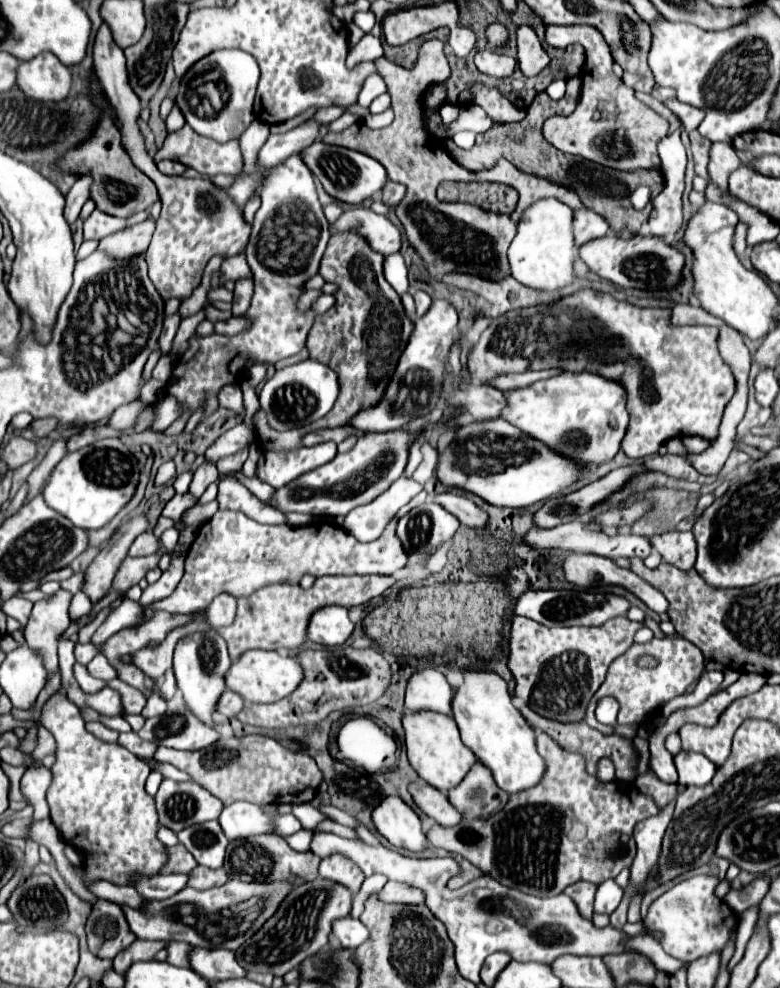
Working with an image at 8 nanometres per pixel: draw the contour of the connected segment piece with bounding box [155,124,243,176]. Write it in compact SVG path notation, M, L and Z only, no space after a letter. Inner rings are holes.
M187 124L181 130L175 130L175 132L167 134L163 148L155 154L155 162L165 160L165 158L177 160L177 162L181 162L181 164L185 164L189 168L195 168L203 176L205 174L207 176L217 176L217 174L233 174L233 176L237 176L243 170L243 156L241 156L237 140L231 140L229 144L217 144L215 140L203 138L197 132L193 132L193 128L189 128Z

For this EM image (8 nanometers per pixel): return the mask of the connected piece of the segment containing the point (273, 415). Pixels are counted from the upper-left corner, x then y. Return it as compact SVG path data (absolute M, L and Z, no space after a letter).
M305 360L275 370L275 374L265 382L259 394L259 402L261 402L261 410L267 414L269 426L283 432L289 428L307 426L323 418L333 408L337 394L339 394L337 374L317 360Z

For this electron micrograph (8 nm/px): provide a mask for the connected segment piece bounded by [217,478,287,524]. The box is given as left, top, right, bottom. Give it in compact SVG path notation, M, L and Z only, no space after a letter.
M225 478L219 484L219 494L217 494L219 510L241 510L249 518L265 524L285 524L287 518L285 514L265 506L259 502L243 484L239 484L235 478Z

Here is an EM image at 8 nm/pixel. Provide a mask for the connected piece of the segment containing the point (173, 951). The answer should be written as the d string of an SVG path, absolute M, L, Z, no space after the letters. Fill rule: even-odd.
M169 940L167 942L167 962L173 964L173 966L185 966L185 968L189 968L189 960L187 960L187 952L189 950L191 950L191 944Z

